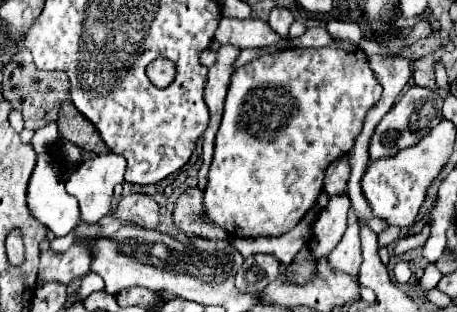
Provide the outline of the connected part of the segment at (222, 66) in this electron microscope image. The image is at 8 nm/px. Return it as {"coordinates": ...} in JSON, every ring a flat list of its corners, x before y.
{"coordinates":[[221,46,217,52,217,60,215,64,209,68,209,78,207,78,207,86,205,86,205,102,209,106,211,112,211,120,209,126,203,134,205,142,203,142,203,164,199,168,197,180,199,180,199,188,205,188,207,182,207,172,209,172,209,164,213,160,213,142,215,142,215,134,219,130,221,124,221,114,223,114,223,104,225,104,225,96,227,96,227,88,231,82,231,74,235,68,235,60,239,56,239,48,237,46]]}

